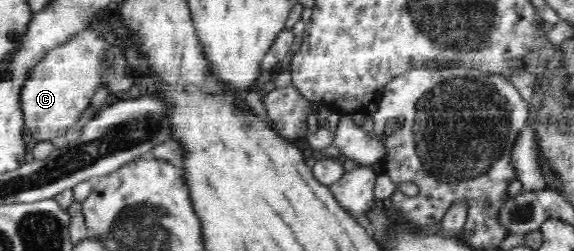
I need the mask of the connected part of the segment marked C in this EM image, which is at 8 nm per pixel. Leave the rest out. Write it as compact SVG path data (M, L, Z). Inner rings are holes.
M86 28L63 45L51 49L45 58L32 70L21 89L21 110L24 124L33 139L49 141L64 136L72 126L83 122L83 114L90 108L97 88L105 87L111 93L129 91L133 87L133 77L125 77L126 61L118 58L113 69L103 69L105 59L100 53L109 49L107 41L95 29Z

